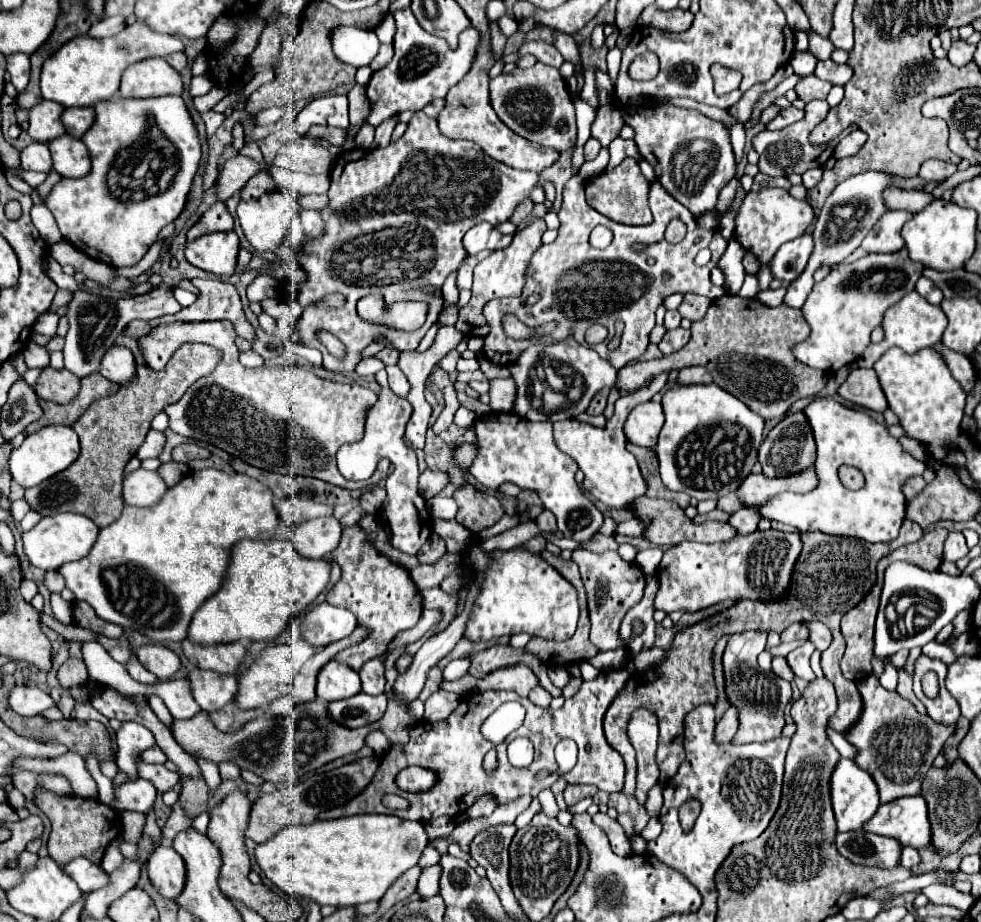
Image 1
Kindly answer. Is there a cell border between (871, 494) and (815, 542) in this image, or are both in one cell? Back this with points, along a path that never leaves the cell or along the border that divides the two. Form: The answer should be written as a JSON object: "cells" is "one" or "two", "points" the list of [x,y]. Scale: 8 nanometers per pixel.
{"cells":"two","points":[[803,532],[821,531],[822,533],[827,533],[828,535],[853,537],[864,541],[869,541],[870,543],[876,543]]}

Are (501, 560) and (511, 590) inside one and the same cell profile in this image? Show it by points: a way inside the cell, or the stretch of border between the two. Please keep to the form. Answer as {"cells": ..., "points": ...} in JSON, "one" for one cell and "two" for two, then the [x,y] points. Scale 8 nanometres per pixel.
{"cells":"one","points":[[505,580]]}

